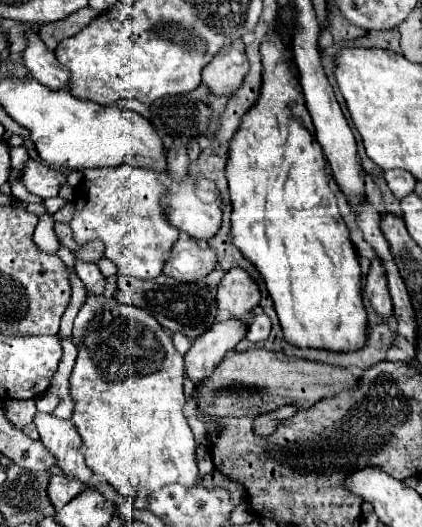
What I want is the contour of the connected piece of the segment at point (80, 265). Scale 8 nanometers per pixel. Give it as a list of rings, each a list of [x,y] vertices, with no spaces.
[[[77,261],[75,269],[77,269],[79,279],[85,283],[87,291],[95,291],[97,295],[105,291],[105,285],[107,285],[107,283],[105,283],[105,277],[103,277],[103,273],[99,271],[99,267],[97,267],[95,263],[83,263],[83,261]]]

